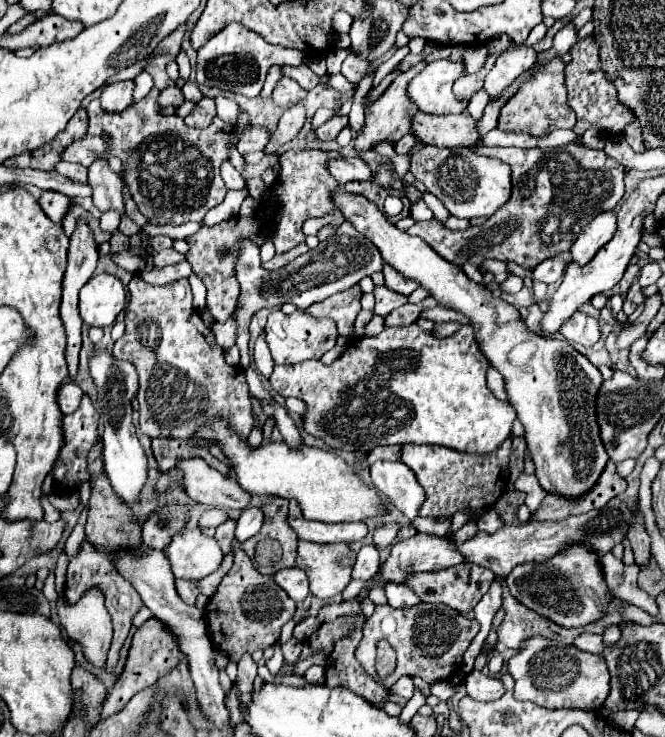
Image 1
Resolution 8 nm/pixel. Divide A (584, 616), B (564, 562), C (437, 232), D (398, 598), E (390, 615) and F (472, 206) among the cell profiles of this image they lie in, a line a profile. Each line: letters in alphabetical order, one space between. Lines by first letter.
A B
C
D
E
F

